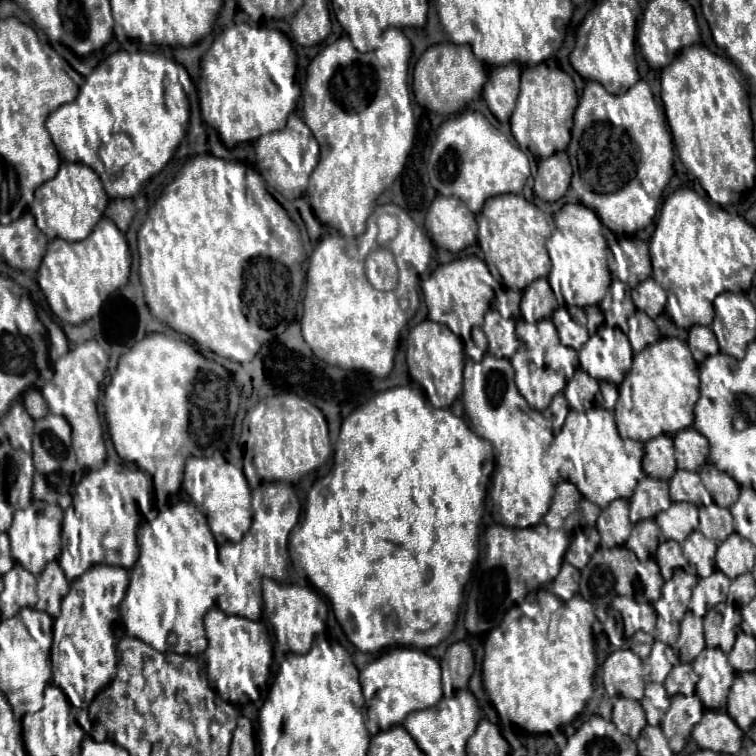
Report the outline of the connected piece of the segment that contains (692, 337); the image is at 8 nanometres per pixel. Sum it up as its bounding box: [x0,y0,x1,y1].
[687,325,719,363]

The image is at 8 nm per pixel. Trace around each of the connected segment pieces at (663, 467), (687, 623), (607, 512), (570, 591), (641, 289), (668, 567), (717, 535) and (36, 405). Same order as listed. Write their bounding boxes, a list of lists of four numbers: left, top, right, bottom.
[[643,435,675,479],[673,611,705,663],[597,499,631,547],[547,563,579,601],[633,279,667,319],[655,541,687,581],[698,503,733,543],[23,387,49,419]]

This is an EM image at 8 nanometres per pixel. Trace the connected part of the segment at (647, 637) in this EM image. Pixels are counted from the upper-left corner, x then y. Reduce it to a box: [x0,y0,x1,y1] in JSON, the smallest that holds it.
[629,631,653,659]

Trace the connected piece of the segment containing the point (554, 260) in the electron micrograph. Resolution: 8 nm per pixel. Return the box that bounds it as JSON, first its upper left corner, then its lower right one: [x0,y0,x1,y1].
[547,203,629,307]

